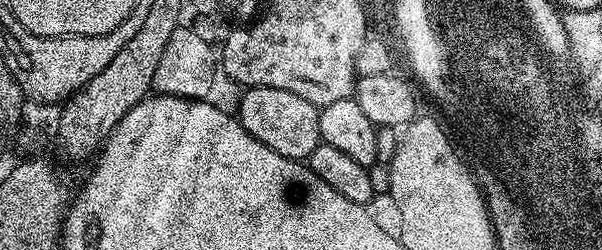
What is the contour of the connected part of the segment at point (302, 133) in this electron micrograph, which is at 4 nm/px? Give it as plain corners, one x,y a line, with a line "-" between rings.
248,86
242,91
237,117
249,136
257,136
257,140
273,148
273,152
281,152
286,158
306,160
321,141
319,111
320,107
309,104
309,100
301,100
301,96
293,96
293,92
268,86

